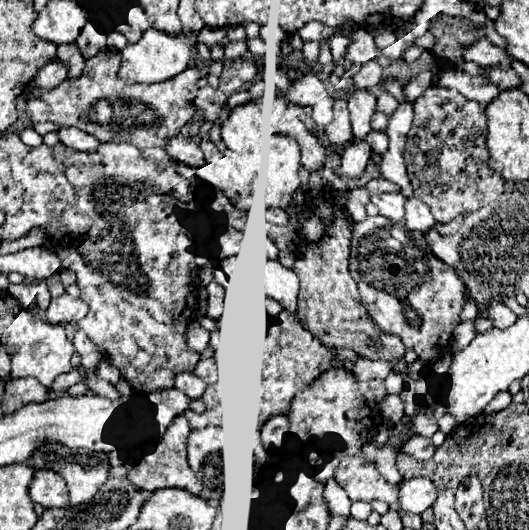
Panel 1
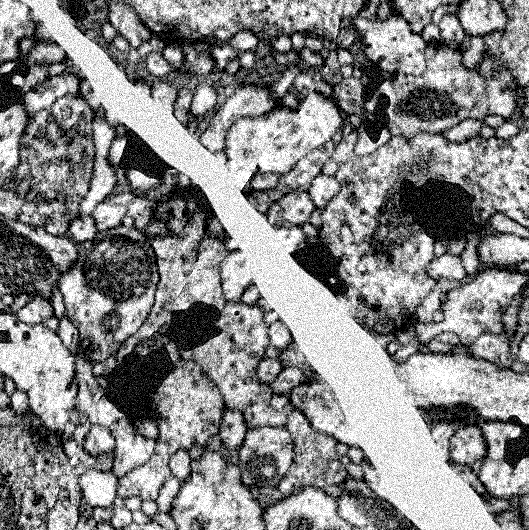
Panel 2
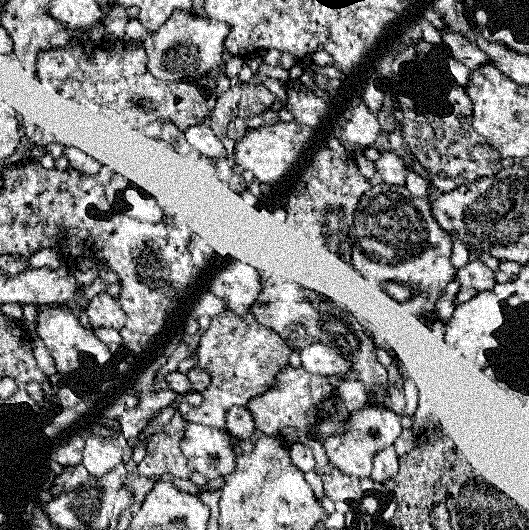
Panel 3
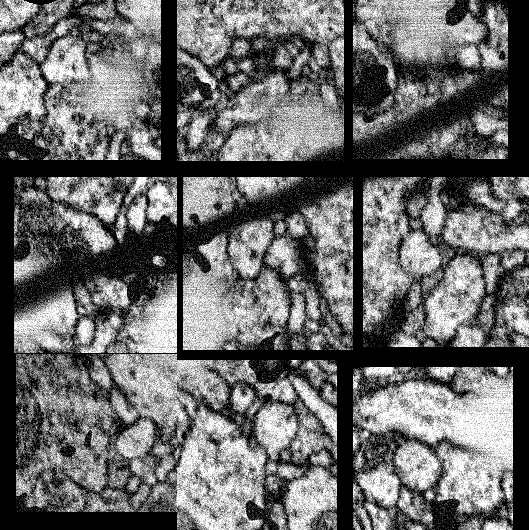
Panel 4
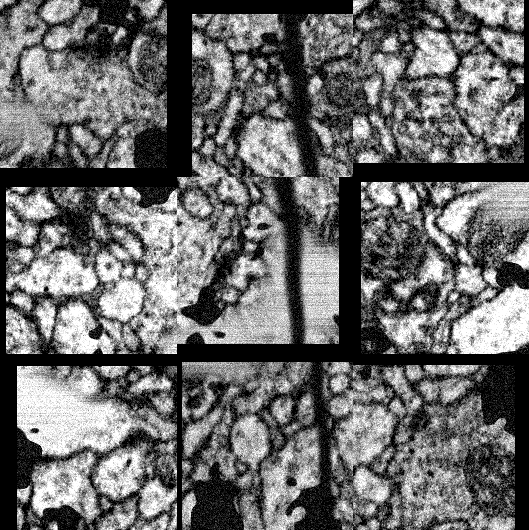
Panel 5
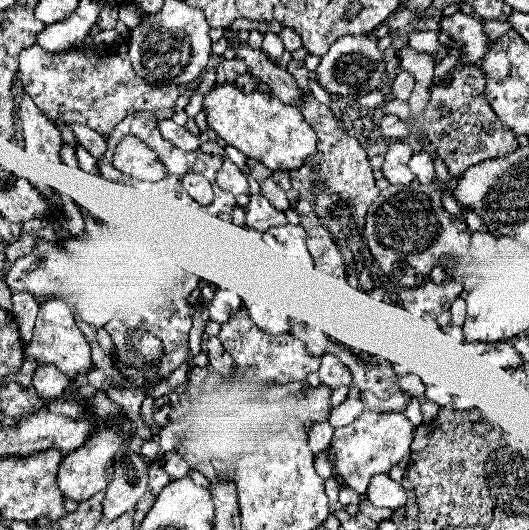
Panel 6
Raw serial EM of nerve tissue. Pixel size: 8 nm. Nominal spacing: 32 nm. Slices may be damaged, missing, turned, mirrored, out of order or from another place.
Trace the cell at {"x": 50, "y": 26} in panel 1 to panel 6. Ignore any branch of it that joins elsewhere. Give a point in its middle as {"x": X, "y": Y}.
{"x": 61, "y": 1}

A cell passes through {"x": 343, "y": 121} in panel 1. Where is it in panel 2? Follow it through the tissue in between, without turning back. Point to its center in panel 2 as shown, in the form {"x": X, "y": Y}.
{"x": 183, "y": 103}

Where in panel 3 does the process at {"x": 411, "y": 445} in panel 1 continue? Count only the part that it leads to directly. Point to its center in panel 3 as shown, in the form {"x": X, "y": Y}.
{"x": 385, "y": 467}

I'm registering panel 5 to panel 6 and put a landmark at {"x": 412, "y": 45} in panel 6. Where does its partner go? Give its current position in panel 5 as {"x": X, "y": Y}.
{"x": 380, "y": 48}

